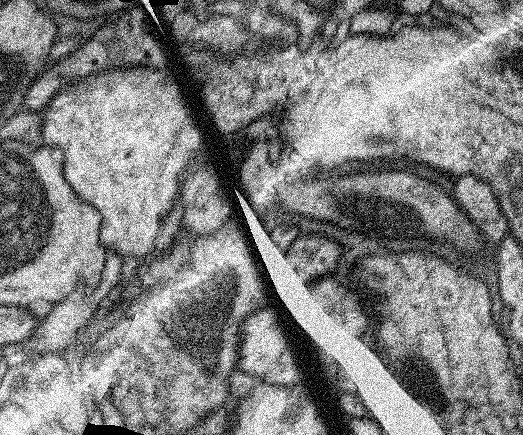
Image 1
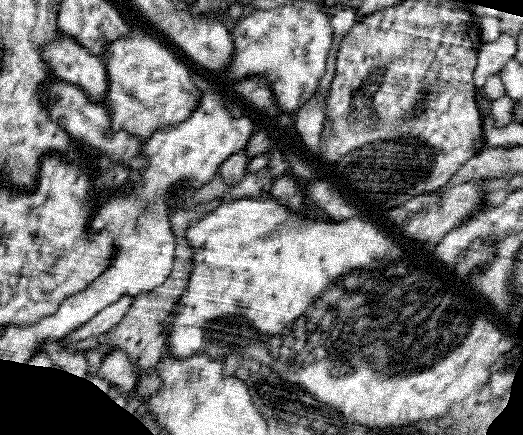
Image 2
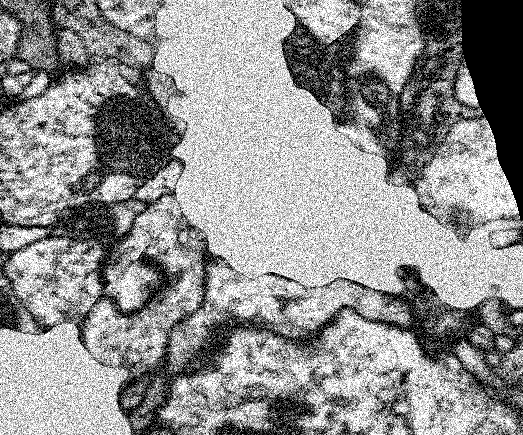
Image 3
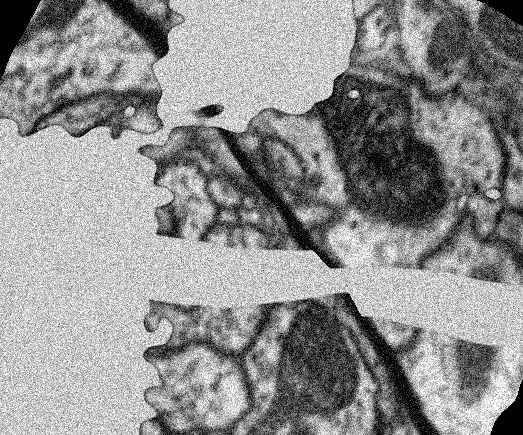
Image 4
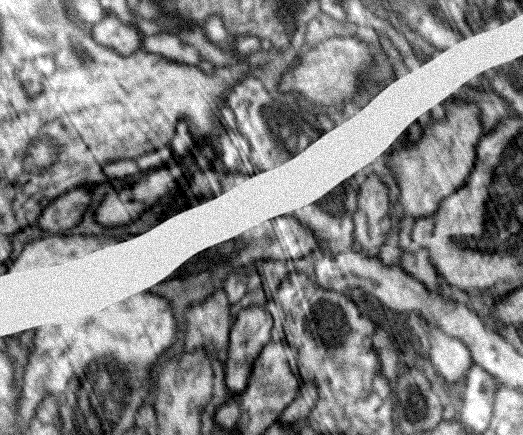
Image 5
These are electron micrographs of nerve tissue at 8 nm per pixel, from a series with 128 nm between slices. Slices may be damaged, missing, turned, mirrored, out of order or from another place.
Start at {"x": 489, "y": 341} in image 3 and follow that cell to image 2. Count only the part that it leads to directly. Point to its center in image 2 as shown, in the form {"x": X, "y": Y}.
{"x": 105, "y": 319}

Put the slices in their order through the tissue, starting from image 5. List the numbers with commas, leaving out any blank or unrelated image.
5, 1, 4, 2, 3

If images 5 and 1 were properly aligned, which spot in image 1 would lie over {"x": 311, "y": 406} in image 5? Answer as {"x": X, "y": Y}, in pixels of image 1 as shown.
{"x": 211, "y": 378}

